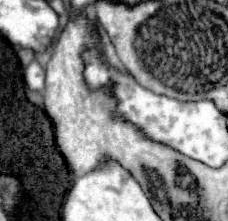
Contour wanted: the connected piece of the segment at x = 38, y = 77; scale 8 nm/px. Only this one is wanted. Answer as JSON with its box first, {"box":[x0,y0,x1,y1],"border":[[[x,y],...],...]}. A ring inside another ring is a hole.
{"box":[24,61,44,91],"border":[[[32,61],[28,67],[26,67],[26,73],[24,73],[24,79],[26,79],[26,85],[34,91],[42,91],[44,89],[44,69],[40,67],[38,61]]]}

